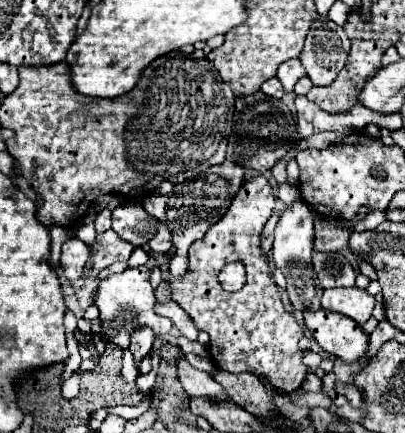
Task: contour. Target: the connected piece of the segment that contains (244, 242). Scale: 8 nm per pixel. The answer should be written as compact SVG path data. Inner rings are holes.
M258 175L240 185L226 215L214 223L200 241L188 249L188 271L172 283L172 299L190 315L194 325L210 335L212 361L230 373L262 373L280 393L296 391L308 375L302 365L298 341L302 329L294 315L280 301L276 283L270 277L266 255L260 251L260 233L274 209L274 189L266 177ZM230 261L244 261L246 285L236 293L226 293L218 281L220 269Z

